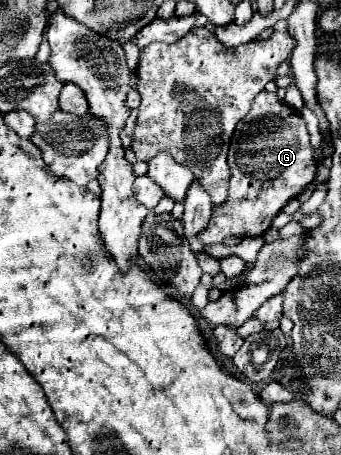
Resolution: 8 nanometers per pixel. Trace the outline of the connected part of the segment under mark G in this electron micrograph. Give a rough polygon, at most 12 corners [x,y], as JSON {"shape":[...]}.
{"shape":[[262,91],[200,243],[258,237],[316,175],[296,109]]}

